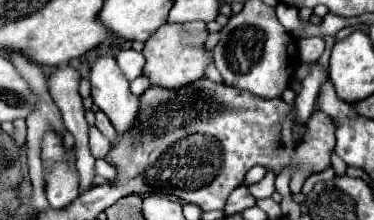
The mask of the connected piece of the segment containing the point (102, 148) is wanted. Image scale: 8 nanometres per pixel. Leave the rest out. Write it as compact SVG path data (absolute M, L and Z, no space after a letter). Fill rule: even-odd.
M89 127L89 147L93 157L103 159L111 147L111 143L107 143L107 137L103 137L103 133L99 133L97 127Z

